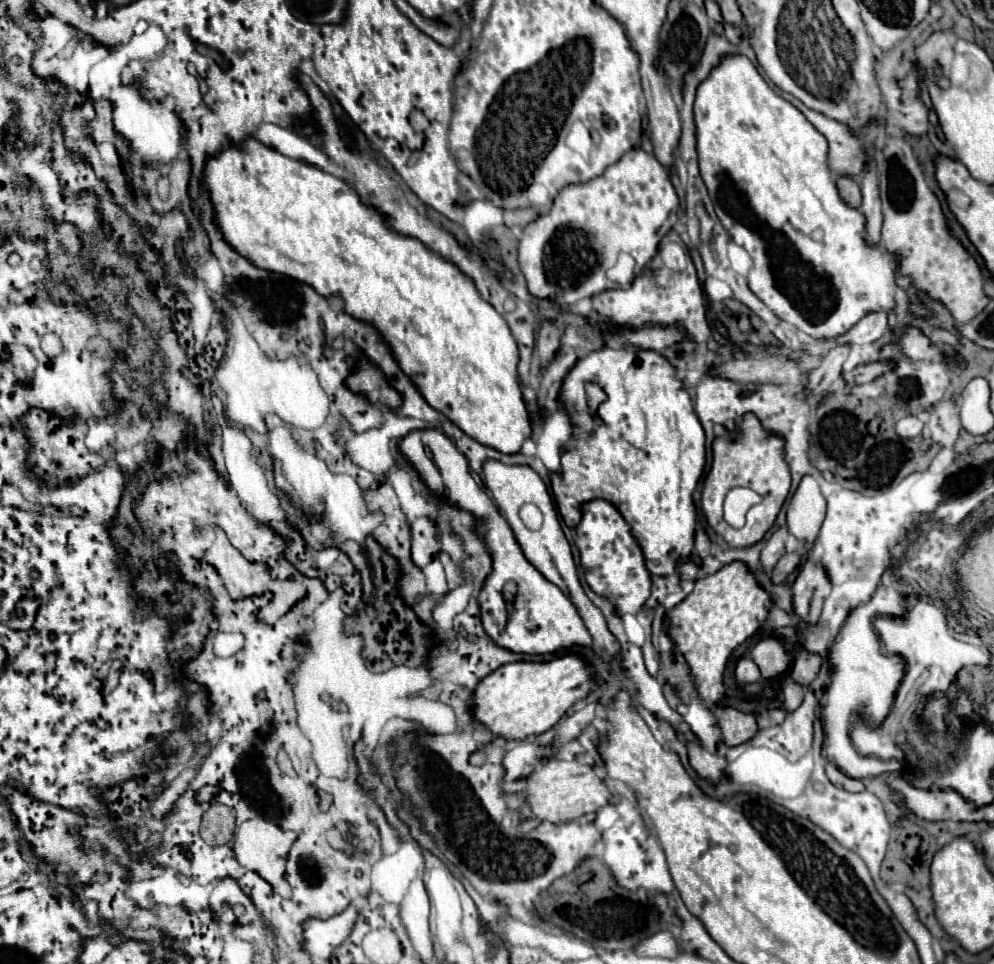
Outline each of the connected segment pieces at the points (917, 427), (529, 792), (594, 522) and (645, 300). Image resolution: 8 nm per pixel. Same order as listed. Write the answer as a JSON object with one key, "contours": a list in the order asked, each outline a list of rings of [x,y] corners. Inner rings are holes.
{"contours":[[[[911,415],[899,419],[897,427],[895,427],[895,431],[897,431],[897,435],[901,439],[915,439],[915,437],[919,437],[921,429],[923,429],[923,423],[917,417],[911,417]]],[[[545,761],[537,771],[525,777],[525,783],[527,785],[521,791],[525,801],[541,821],[549,821],[549,823],[573,821],[585,813],[595,813],[611,799],[609,789],[593,773],[593,767],[581,765],[577,761]]],[[[591,499],[581,505],[581,521],[575,527],[575,533],[585,581],[593,593],[607,597],[619,617],[625,613],[637,615],[651,595],[651,573],[645,567],[643,551],[621,513],[609,501]]],[[[655,255],[633,279],[629,289],[607,289],[597,295],[591,295],[591,307],[619,325],[677,325],[685,331],[685,339],[697,343],[705,343],[711,335],[705,317],[705,299],[693,261],[683,271],[671,271],[663,263],[661,255]]]]}

